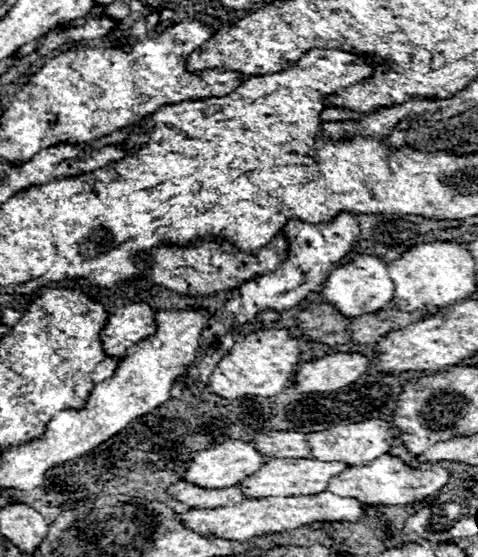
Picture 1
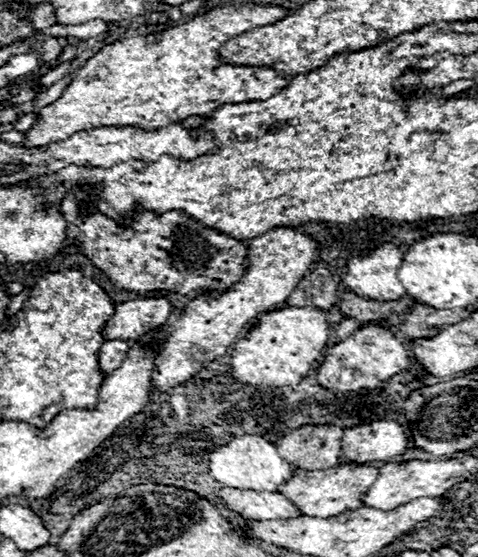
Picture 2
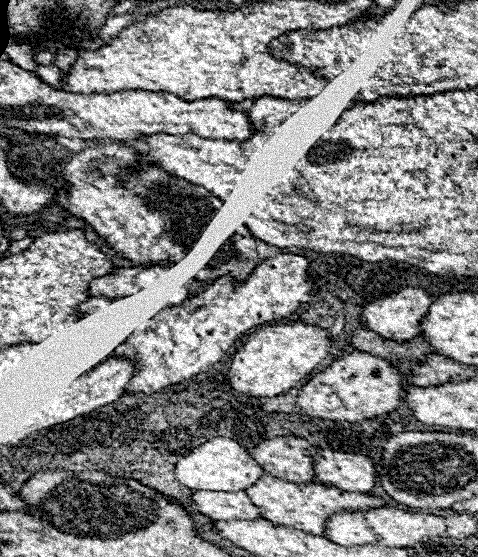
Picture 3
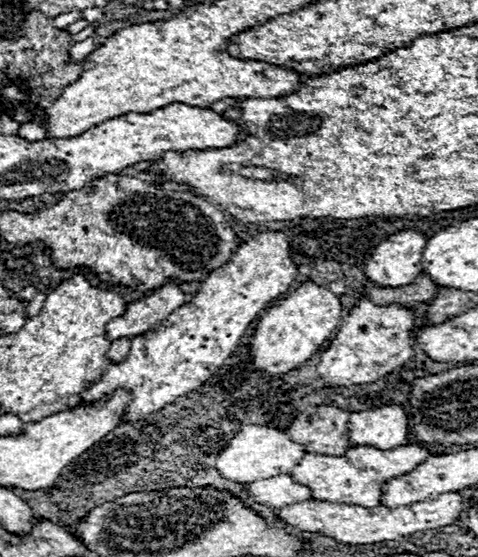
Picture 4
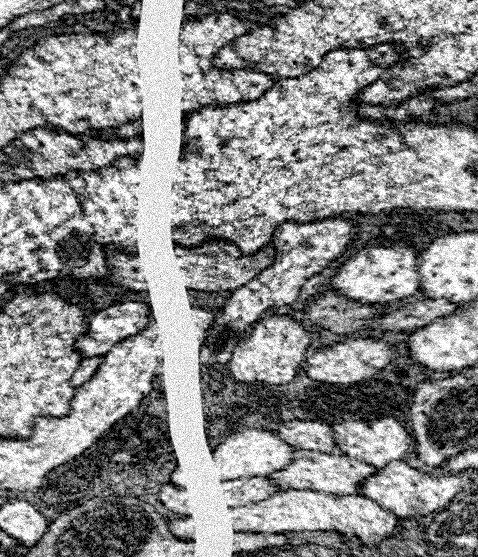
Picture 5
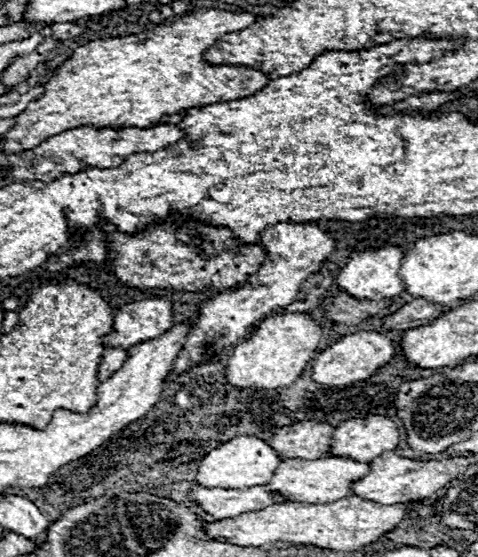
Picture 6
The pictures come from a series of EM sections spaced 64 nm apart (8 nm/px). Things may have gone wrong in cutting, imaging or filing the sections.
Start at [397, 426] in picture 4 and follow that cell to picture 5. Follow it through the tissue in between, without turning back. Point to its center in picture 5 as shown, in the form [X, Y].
[375, 444]

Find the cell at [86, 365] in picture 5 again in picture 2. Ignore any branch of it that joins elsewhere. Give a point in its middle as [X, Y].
[111, 355]

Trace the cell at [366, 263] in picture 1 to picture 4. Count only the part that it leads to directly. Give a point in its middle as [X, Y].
[398, 260]

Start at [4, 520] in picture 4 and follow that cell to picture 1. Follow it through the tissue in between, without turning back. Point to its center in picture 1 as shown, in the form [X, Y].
[21, 524]

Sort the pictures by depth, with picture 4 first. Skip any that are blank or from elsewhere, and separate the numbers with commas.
4, 3, 2, 6, 5, 1

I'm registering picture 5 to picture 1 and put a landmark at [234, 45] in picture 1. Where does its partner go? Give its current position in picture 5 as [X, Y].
[258, 47]

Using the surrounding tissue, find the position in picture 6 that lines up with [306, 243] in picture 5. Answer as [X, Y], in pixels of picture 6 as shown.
[304, 244]

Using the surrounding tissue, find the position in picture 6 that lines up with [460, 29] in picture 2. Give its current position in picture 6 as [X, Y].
[454, 36]

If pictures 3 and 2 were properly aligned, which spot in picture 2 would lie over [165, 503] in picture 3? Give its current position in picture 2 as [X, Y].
[216, 502]

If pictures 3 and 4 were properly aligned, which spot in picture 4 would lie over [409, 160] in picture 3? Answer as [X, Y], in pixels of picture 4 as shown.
[370, 120]

